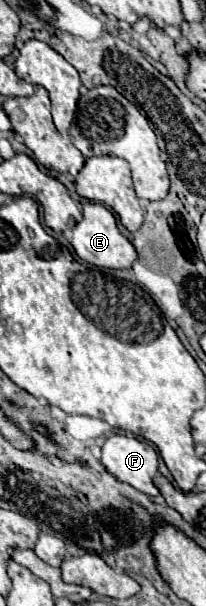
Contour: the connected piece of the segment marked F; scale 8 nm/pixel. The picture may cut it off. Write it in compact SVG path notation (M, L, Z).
M112 435L102 445L100 461L118 481L132 485L150 497L160 493L152 483L158 471L158 455L150 443L136 437Z

